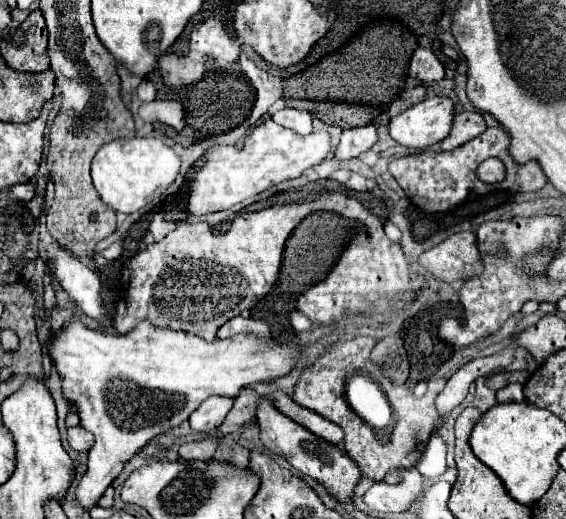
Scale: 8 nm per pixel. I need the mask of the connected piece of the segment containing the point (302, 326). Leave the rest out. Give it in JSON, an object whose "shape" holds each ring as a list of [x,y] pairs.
{"shape":[[[292,311],[290,313],[290,323],[292,323],[292,327],[294,327],[294,331],[308,331],[310,327],[312,327],[312,321],[304,315],[304,313],[300,313],[300,311]]]}

